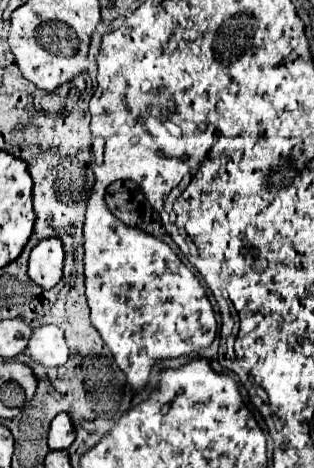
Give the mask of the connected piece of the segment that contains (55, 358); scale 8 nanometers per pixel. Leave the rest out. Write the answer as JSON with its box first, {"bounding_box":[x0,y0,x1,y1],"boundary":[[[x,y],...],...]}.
{"bounding_box":[26,324,70,366],"boundary":[[[50,324],[32,330],[26,352],[36,364],[42,364],[42,366],[62,366],[70,356],[62,330]]]}

